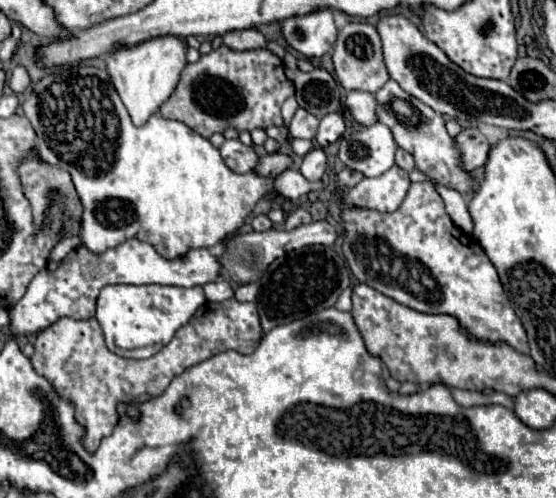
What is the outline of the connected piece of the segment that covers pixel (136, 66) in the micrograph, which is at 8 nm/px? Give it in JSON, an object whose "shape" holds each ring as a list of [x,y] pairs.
{"shape":[[[156,37],[136,45],[134,49],[120,49],[108,55],[106,65],[106,71],[132,117],[132,123],[142,127],[154,113],[158,113],[160,103],[166,103],[168,95],[176,89],[180,73],[186,65],[186,49],[178,37]]]}

